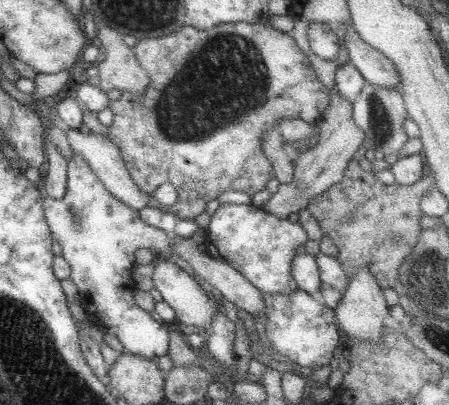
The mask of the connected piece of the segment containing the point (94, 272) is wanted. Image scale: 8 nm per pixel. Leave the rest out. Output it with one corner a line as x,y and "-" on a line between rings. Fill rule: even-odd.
76,153
67,162
64,196
60,200
43,198
42,208
50,237
60,244
62,258
68,262
68,280
76,287
88,322
98,326
104,334
114,335
124,352
157,363
169,347
168,330
164,323
154,322
135,304
132,292
136,286
131,272
136,250
144,248
156,255
167,255
171,253
169,244
176,241
176,236
144,224
138,211
114,198

